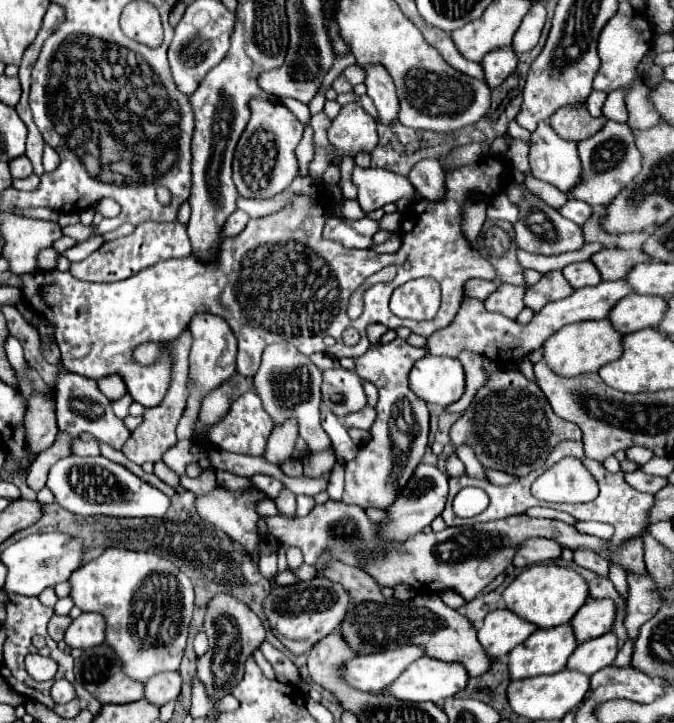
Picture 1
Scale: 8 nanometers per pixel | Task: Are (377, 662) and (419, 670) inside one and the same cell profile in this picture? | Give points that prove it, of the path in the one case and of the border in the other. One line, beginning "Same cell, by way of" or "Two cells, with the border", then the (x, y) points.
Two cells, with the border (382, 693), (383, 690), (388, 685), (390, 685), (390, 683), (393, 683), (415, 660), (418, 660), (425, 654)

